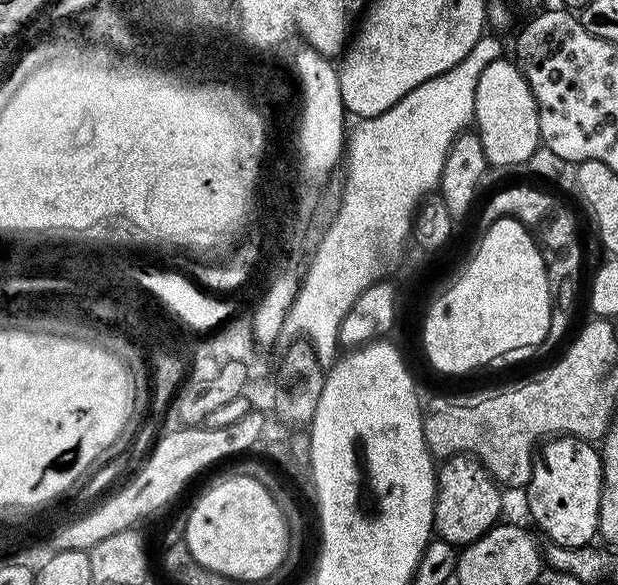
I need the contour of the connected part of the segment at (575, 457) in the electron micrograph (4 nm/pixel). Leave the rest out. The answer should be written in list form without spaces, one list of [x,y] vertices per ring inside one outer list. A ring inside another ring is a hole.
[[[558,435],[549,437],[540,444],[533,461],[533,472],[529,486],[524,488],[523,495],[529,502],[529,515],[545,530],[546,540],[549,543],[557,543],[560,547],[588,547],[598,538],[597,522],[599,521],[599,501],[601,493],[601,452],[588,439],[576,439],[574,435]]]

